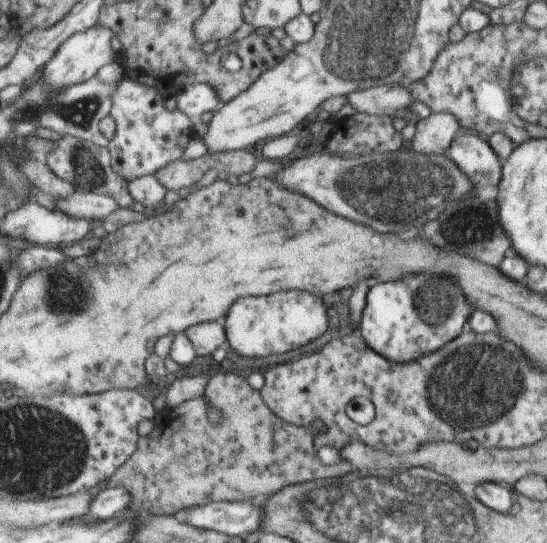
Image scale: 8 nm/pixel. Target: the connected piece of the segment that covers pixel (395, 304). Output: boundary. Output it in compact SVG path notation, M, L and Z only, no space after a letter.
M409 275L395 283L377 283L369 289L357 327L365 343L388 360L414 362L428 356L469 329L469 317L475 311L453 281Z

